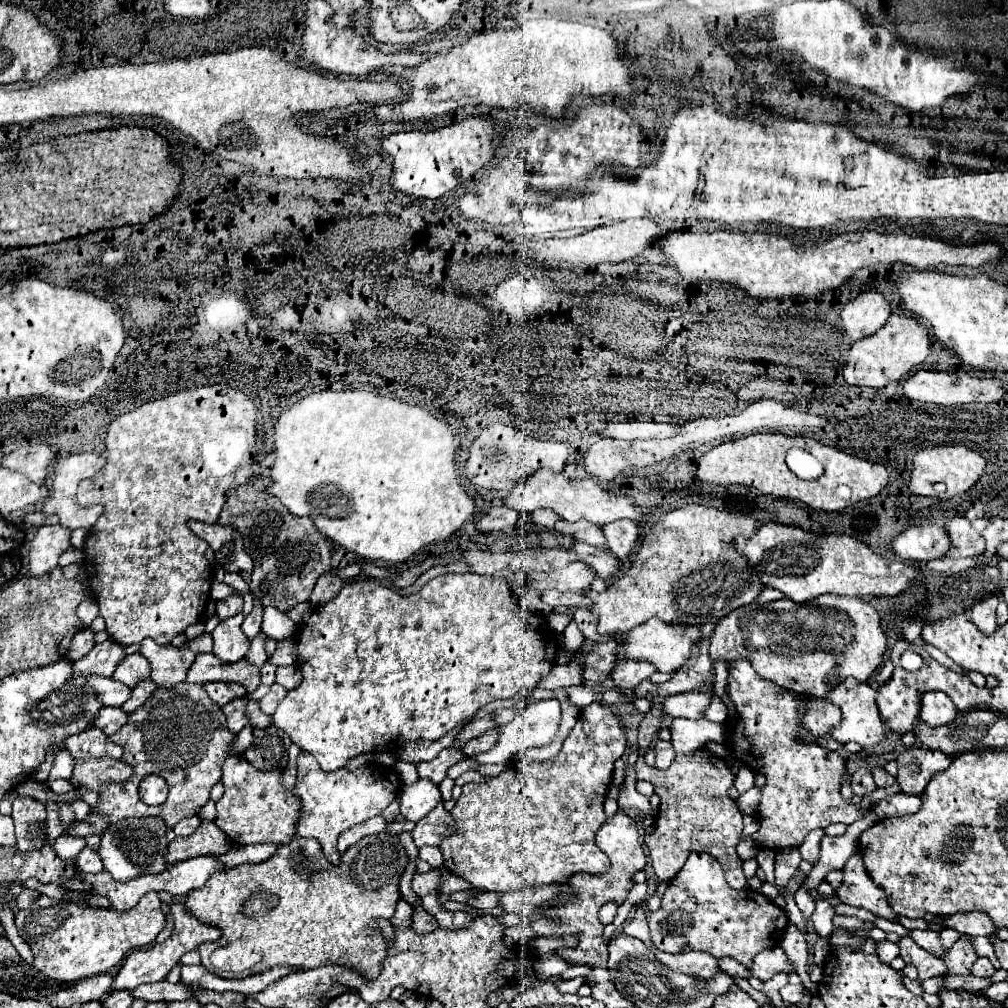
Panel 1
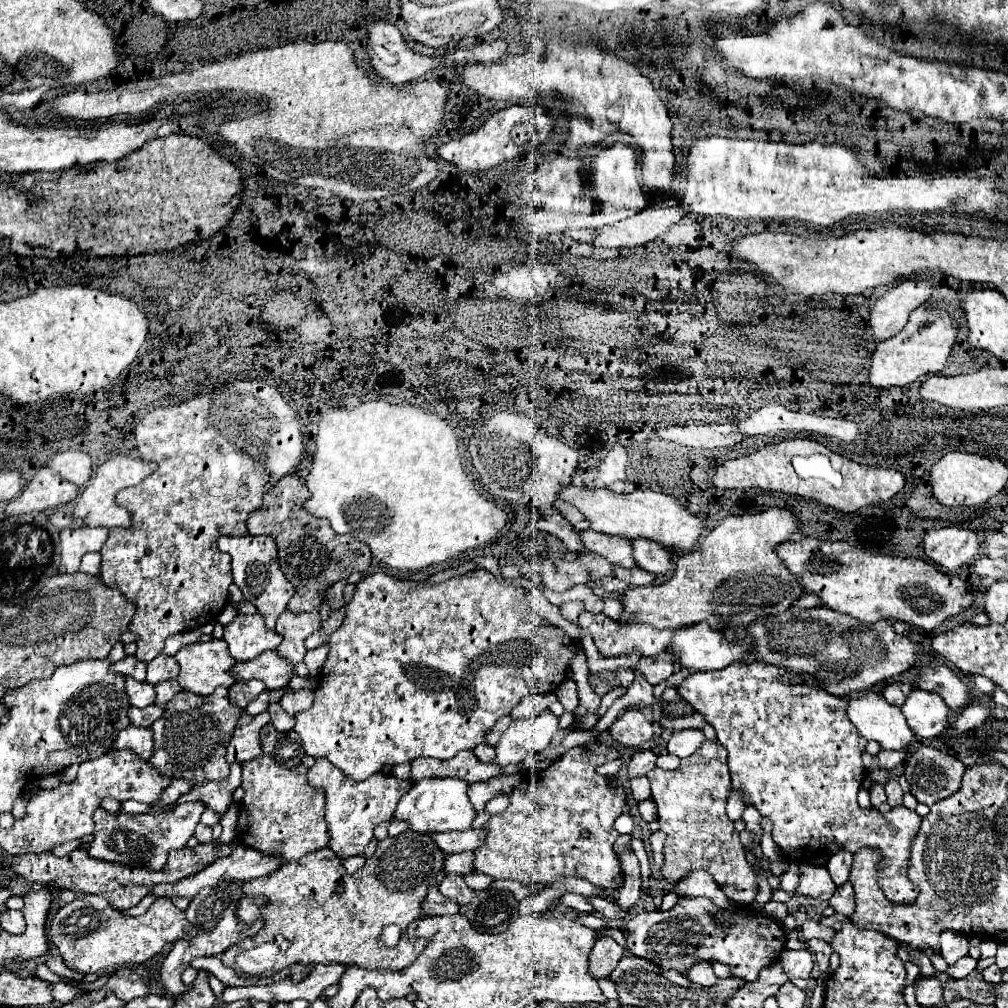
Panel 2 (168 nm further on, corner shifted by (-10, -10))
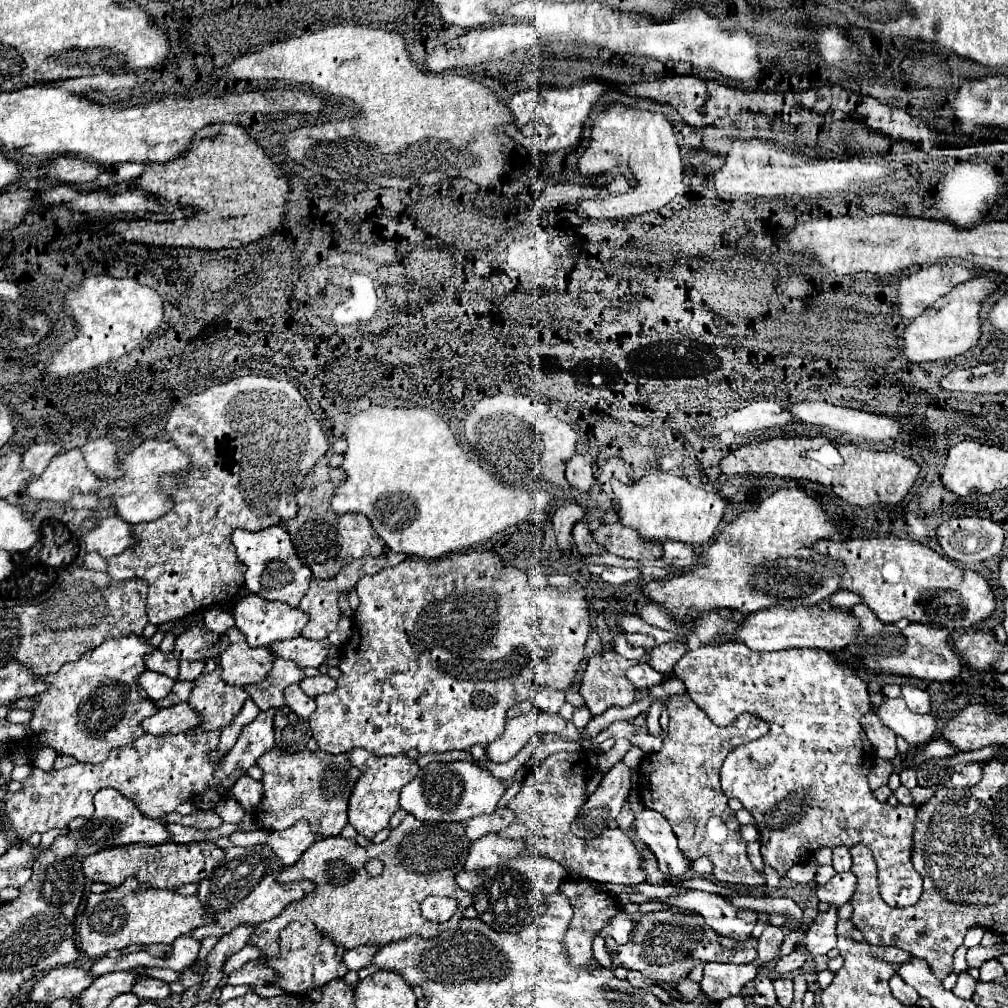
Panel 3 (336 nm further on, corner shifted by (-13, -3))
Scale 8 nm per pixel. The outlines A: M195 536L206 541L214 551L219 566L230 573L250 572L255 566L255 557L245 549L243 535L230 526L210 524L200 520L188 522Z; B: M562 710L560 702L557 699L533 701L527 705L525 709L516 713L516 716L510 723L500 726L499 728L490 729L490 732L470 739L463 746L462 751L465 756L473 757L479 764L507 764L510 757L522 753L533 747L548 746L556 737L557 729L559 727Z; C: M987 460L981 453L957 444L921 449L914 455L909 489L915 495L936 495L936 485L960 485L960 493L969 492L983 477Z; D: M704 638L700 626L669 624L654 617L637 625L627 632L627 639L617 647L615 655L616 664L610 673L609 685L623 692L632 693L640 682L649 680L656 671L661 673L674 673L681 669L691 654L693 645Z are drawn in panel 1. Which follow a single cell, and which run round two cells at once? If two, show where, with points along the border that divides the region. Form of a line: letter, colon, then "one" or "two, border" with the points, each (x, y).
A: one
B: two, border (499, 728), (494, 744), (489, 749), (479, 752), (475, 757)
C: one
D: two, border (617, 662), (625, 658), (647, 660), (657, 670)

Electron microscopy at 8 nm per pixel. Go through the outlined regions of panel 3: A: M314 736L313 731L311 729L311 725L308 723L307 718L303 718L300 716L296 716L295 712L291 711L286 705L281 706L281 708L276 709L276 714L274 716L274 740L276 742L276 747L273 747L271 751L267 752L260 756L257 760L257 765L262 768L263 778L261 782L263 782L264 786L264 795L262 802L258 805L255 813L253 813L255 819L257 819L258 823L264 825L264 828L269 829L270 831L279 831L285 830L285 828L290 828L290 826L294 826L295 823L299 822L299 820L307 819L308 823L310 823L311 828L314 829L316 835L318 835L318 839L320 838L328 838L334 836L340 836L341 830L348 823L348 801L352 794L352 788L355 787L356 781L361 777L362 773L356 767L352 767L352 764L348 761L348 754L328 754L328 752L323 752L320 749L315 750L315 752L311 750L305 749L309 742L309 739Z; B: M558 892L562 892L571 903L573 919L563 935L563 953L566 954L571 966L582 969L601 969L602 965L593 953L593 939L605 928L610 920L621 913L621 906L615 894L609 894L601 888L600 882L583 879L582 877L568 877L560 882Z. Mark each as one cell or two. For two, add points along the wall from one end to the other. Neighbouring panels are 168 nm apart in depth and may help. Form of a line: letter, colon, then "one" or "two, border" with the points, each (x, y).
A: two, border (276, 747), (281, 747), (286, 751), (304, 749)
B: one

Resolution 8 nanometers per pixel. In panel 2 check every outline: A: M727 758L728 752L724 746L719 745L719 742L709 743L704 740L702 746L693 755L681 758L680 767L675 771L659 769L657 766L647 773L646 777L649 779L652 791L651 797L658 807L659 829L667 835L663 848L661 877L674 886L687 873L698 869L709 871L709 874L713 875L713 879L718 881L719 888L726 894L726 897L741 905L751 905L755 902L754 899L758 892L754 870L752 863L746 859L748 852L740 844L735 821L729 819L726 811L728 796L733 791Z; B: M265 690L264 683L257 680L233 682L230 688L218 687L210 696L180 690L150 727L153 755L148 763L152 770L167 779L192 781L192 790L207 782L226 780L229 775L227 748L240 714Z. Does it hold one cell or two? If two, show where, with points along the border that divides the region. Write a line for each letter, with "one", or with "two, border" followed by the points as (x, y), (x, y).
A: one
B: two, border (228, 688), (227, 698), (243, 711)

